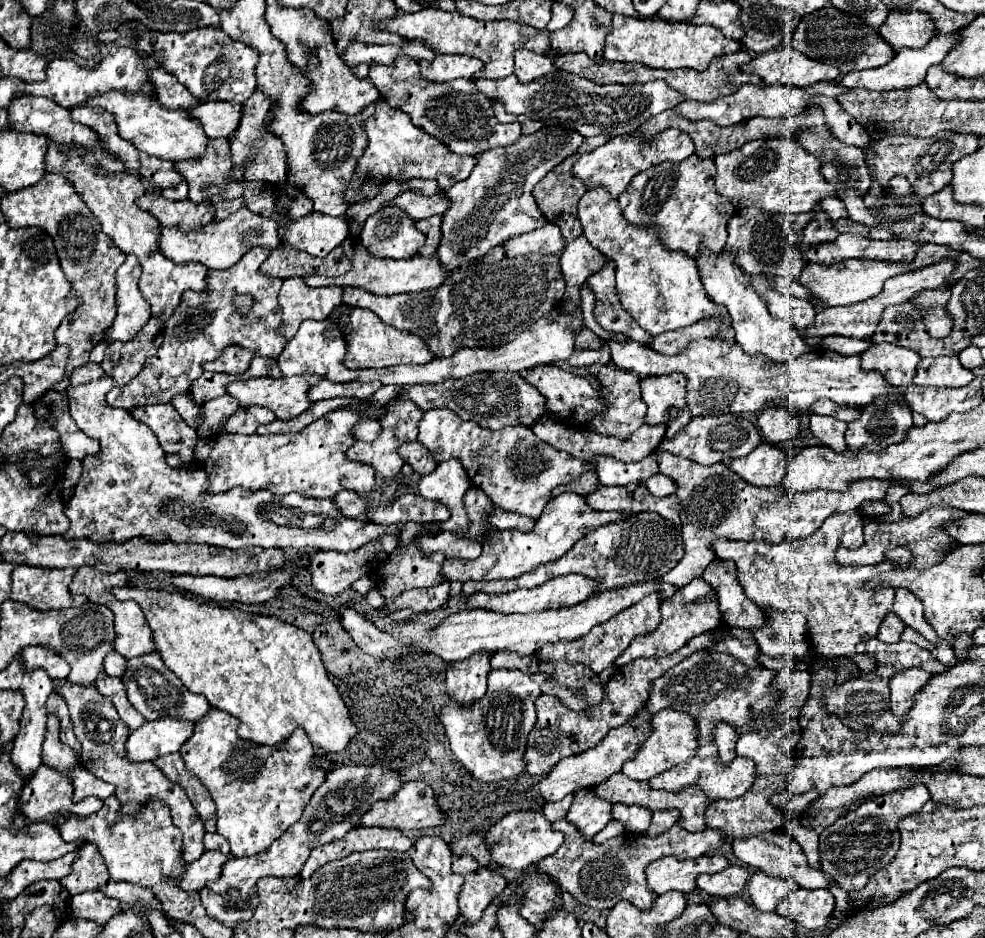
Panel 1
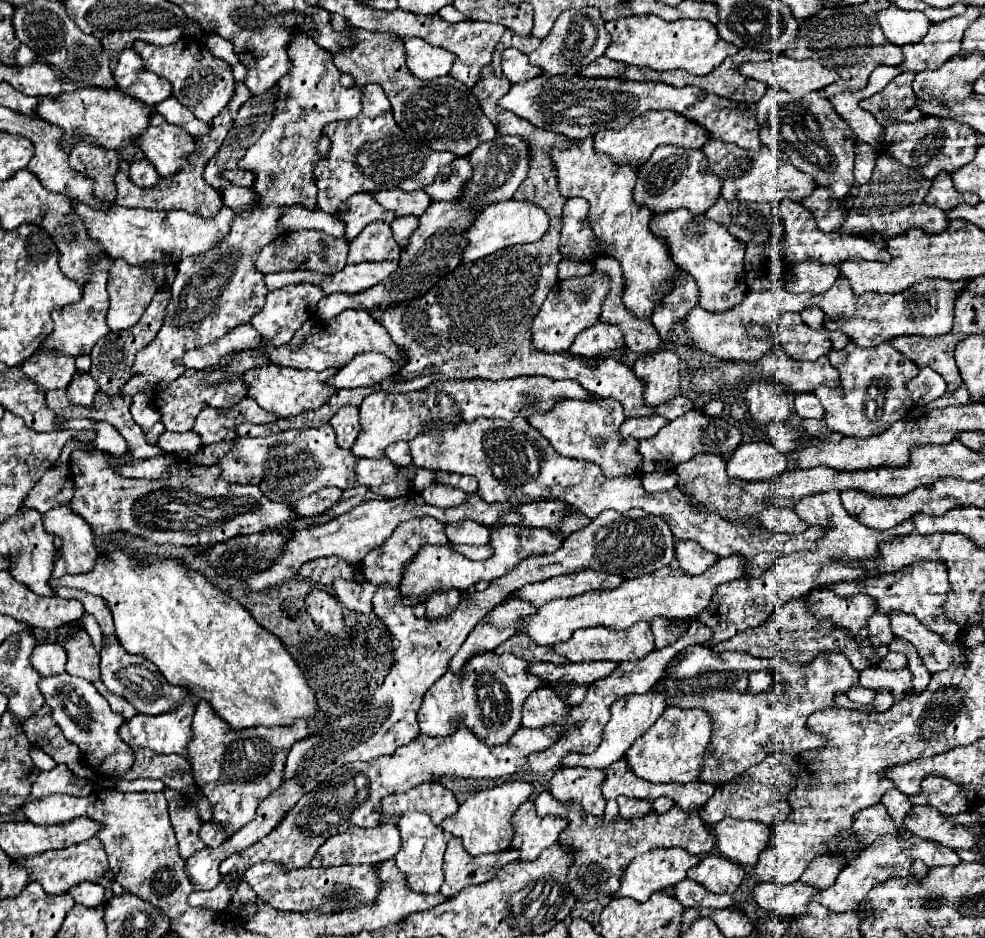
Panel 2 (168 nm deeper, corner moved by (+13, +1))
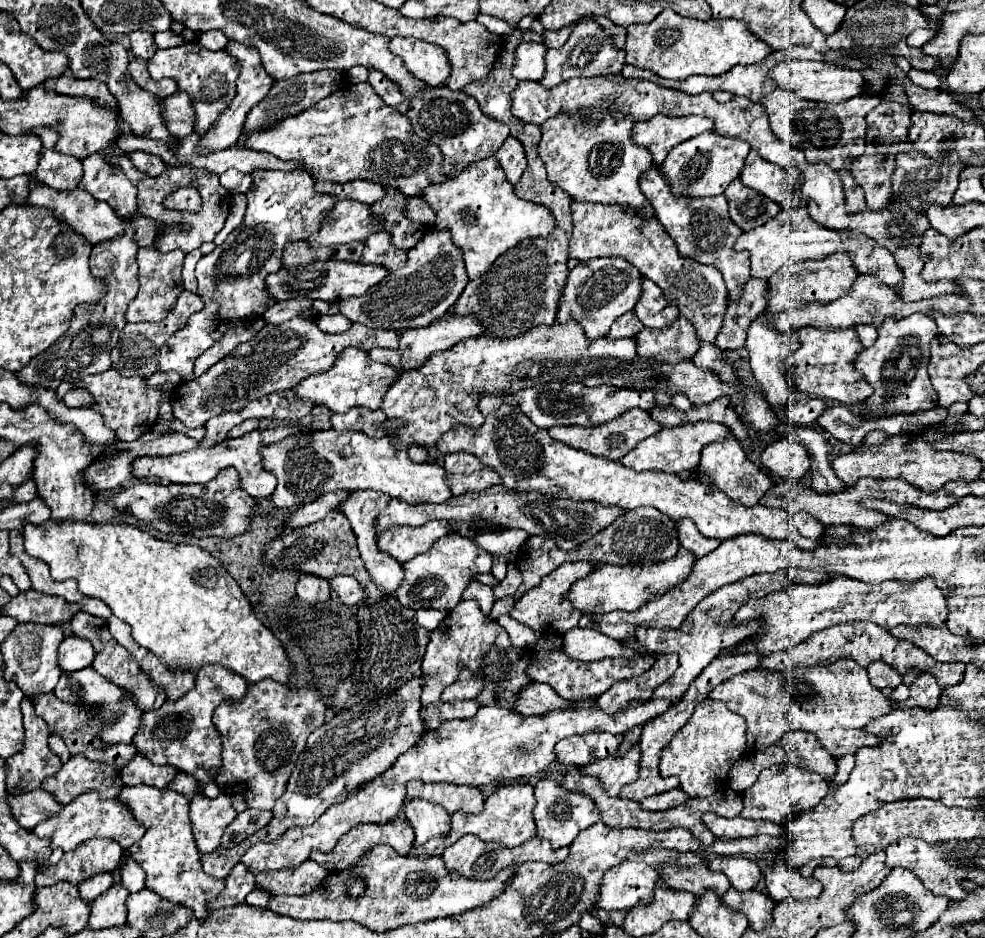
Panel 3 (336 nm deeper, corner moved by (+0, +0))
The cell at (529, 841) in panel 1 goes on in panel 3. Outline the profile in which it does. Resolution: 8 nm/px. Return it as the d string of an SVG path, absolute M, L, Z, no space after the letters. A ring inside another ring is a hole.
M546 778L536 784L534 820L538 826L538 838L546 838L554 844L554 848L562 848L570 846L574 838L580 834L580 830L586 830L588 826L596 824L600 820L600 812L590 796L584 796L580 792L570 792L562 788L558 782Z

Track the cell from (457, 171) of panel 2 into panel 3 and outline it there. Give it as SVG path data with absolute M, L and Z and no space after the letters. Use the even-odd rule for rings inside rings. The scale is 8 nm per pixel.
M494 156L490 160L482 160L482 164L472 164L444 184L428 186L422 192L422 198L436 212L432 226L438 230L450 230L454 246L462 250L470 280L482 276L482 272L486 272L494 260L506 252L506 248L518 244L518 240L546 236L546 232L552 232L554 228L554 218L546 208L514 196L512 186Z

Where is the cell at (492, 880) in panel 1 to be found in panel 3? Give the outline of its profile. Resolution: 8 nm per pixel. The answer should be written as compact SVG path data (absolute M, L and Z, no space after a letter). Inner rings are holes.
M466 834L456 844L452 844L450 848L446 848L446 852L442 854L442 860L444 860L444 864L446 864L448 870L460 872L466 878L490 880L502 868L508 868L510 864L518 864L520 866L520 864L530 862L530 860L542 860L542 862L548 862L548 864L556 864L560 860L566 860L568 852L570 852L568 846L564 846L564 848L552 848L552 844L548 840L542 840L542 838L536 838L536 836L530 838L526 844L520 844L518 848L506 848L502 844L496 844L496 842L484 842L478 836L474 836L474 834Z

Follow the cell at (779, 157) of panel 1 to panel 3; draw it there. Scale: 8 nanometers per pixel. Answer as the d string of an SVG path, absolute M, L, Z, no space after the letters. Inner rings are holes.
M754 150L748 154L740 178L746 186L764 194L766 198L780 204L782 208L798 206L796 202L798 198L794 198L792 192L796 178L784 168L778 168L778 164L770 164L768 160L762 160Z

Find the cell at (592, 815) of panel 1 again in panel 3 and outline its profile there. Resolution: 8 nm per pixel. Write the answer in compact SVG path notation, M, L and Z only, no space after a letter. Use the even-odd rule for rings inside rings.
M632 744L632 748L624 756L608 756L602 760L594 760L592 764L584 766L582 772L590 776L598 776L602 780L602 788L610 796L618 796L618 792L624 788L624 784L638 780L640 770L640 744Z

